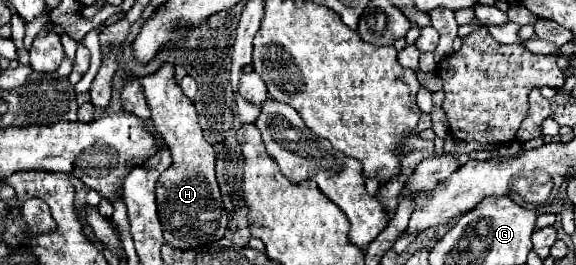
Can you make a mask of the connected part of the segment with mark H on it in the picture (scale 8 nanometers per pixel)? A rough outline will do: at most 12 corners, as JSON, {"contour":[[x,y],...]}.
{"contour":[[174,64],[138,78],[172,152],[158,216],[174,248],[224,236],[214,148]]}

